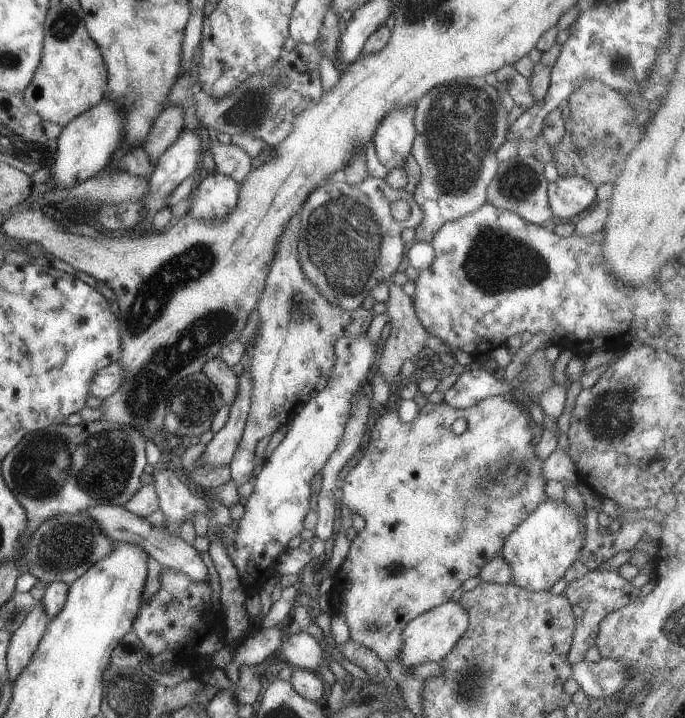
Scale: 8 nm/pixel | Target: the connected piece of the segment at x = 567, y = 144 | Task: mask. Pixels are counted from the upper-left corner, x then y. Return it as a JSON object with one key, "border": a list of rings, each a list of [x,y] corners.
{"border":[[[585,80],[569,94],[566,104],[569,118],[564,122],[561,142],[553,148],[550,158],[558,176],[581,176],[593,186],[613,184],[631,149],[641,140],[645,125],[635,122],[636,110],[623,100],[620,93],[599,82]]]}

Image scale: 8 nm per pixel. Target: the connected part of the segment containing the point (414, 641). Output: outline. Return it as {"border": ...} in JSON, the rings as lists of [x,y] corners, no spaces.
{"border":[[[447,601],[413,617],[401,632],[403,644],[401,644],[401,652],[398,657],[399,664],[405,668],[413,668],[423,662],[441,660],[445,653],[449,652],[449,648],[459,640],[461,633],[465,632],[468,615],[465,604]]]}

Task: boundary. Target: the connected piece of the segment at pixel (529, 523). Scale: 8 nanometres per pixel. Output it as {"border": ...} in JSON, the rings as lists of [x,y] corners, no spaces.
{"border":[[[546,498],[529,514],[501,546],[499,554],[511,571],[511,583],[525,592],[548,591],[549,587],[562,578],[563,572],[579,558],[583,546],[584,514],[573,510],[563,500]]]}

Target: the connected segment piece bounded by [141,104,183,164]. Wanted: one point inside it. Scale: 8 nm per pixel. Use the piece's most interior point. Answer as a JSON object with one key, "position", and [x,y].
{"position":[168,124]}

